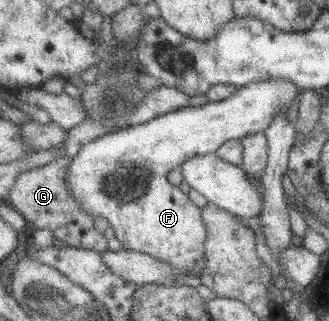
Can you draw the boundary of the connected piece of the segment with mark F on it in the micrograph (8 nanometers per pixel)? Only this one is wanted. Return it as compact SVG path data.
M289 81L250 83L236 88L236 92L224 100L173 110L147 122L121 127L90 140L81 145L65 172L69 193L91 218L105 218L123 250L142 252L159 262L167 263L177 277L170 284L178 284L181 282L179 274L192 270L196 262L204 261L206 228L201 220L201 209L187 195L167 182L167 174L196 155L214 153L226 140L240 139L242 136L264 131L281 108L287 108L294 100L298 100L301 91Z

